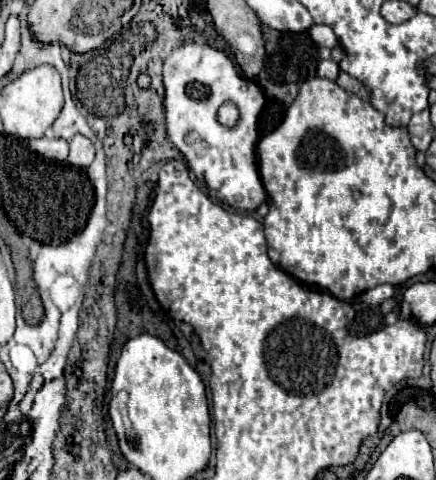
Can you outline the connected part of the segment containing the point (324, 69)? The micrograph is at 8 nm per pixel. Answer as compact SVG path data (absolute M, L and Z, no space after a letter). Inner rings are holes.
M328 59L328 61L322 61L320 65L318 65L317 74L318 77L324 77L324 79L336 79L338 77L338 63L334 63L332 59Z

